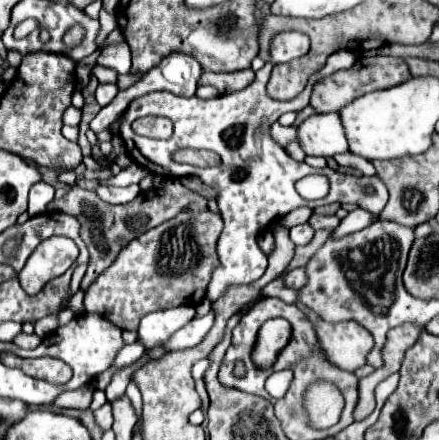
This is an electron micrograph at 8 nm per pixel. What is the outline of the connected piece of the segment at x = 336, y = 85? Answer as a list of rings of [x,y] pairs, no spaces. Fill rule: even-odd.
[[[370,56],[370,58],[358,58],[358,62],[348,68],[348,70],[338,70],[332,76],[320,80],[314,86],[310,104],[314,106],[314,110],[318,114],[326,114],[326,112],[340,112],[342,106],[350,104],[354,98],[364,96],[368,92],[374,90],[382,90],[382,88],[392,88],[404,80],[410,78],[408,66],[404,62],[404,58],[392,58],[392,56]]]

